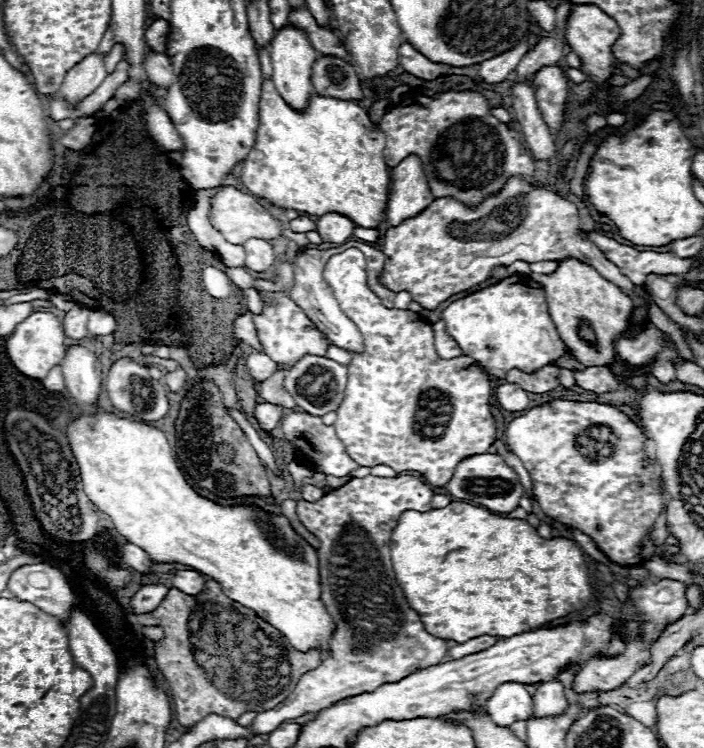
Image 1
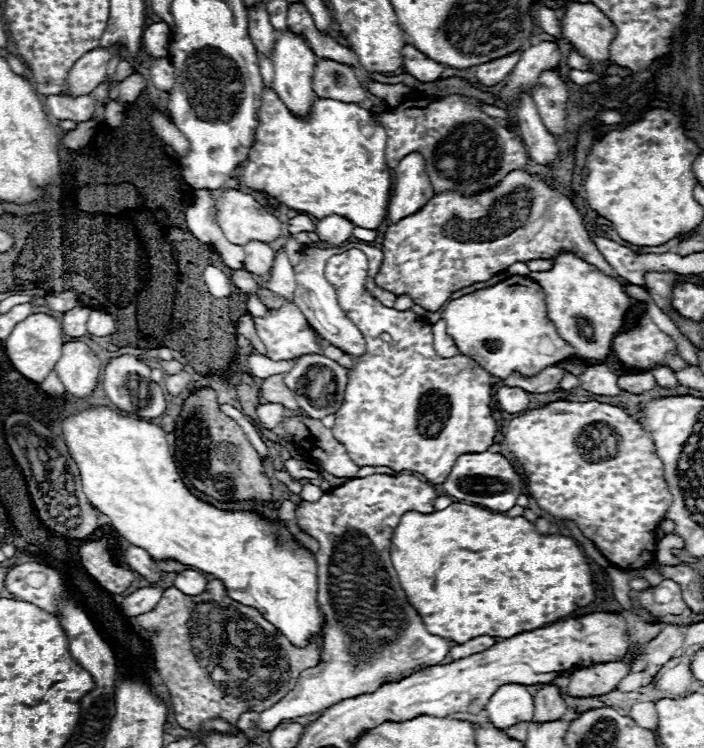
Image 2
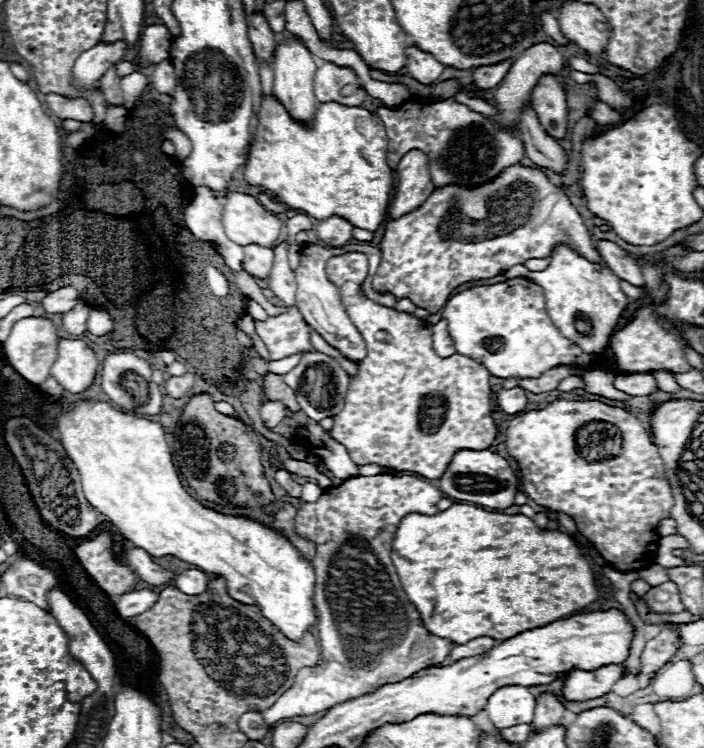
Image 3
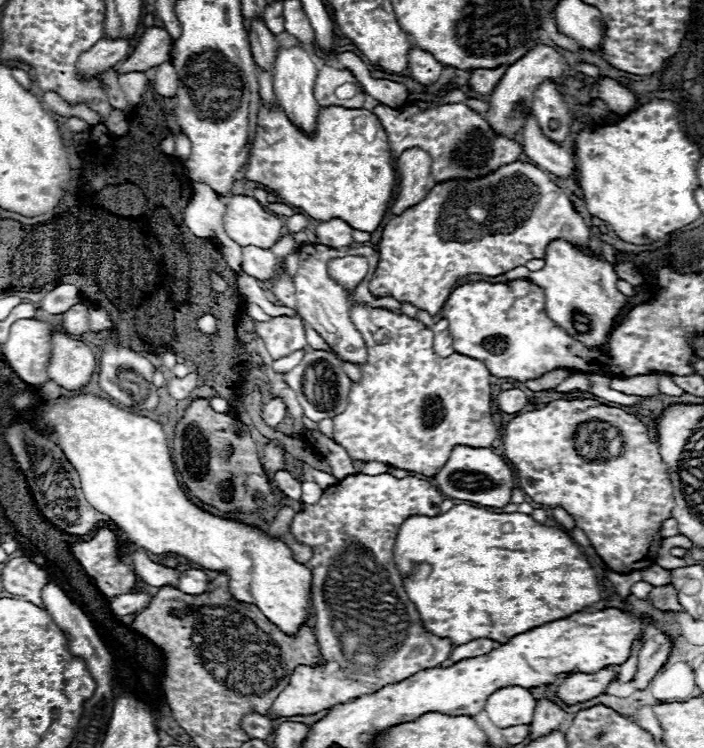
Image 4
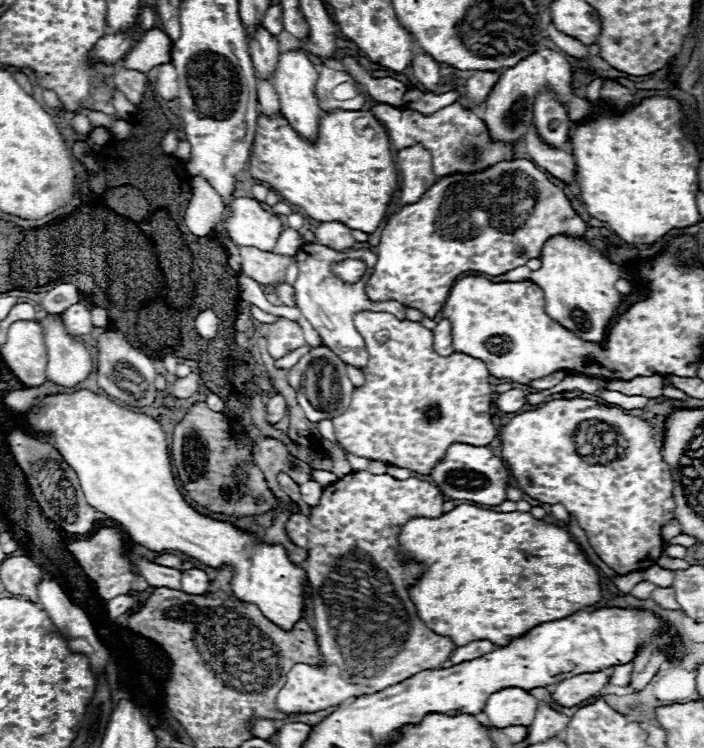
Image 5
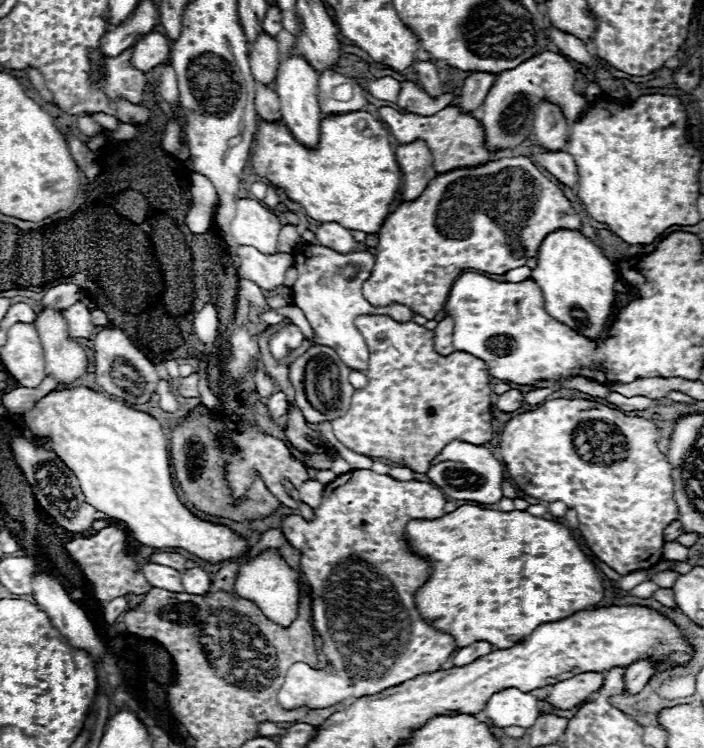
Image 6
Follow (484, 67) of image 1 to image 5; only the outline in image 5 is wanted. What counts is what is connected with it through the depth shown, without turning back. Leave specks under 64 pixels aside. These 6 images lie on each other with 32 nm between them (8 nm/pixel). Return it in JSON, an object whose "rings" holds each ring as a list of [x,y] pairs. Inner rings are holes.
{"rings":[[[476,70],[468,82],[466,82],[466,92],[464,92],[464,100],[468,102],[466,106],[470,106],[470,102],[484,102],[484,98],[488,96],[488,92],[494,88],[496,80],[500,78],[500,72],[488,72],[488,70]]]}

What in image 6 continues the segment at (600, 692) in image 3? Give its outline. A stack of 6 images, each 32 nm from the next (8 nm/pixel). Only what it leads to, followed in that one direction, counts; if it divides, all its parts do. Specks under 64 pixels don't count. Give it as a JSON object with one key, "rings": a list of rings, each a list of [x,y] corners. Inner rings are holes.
{"rings":[[[602,672],[578,674],[574,678],[568,678],[564,682],[554,684],[548,694],[548,702],[554,708],[570,710],[570,708],[578,706],[580,702],[584,702],[586,698],[590,698],[594,692],[598,692],[602,688],[602,684],[604,684]]]}

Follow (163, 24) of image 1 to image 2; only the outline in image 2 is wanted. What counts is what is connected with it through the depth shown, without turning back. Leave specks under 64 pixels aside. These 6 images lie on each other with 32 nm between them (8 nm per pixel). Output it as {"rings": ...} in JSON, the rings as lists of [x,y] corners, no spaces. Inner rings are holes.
{"rings":[[[164,22],[150,24],[144,30],[142,42],[144,42],[144,54],[146,56],[166,56],[168,54],[168,38],[170,38],[170,28]]]}

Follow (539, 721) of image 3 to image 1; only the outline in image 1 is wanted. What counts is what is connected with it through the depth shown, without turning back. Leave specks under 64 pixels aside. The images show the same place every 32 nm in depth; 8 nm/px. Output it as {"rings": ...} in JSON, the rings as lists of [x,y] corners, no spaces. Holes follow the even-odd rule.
{"rings":[[[560,680],[540,682],[534,692],[534,714],[536,716],[556,716],[568,706],[564,698],[564,684]]]}

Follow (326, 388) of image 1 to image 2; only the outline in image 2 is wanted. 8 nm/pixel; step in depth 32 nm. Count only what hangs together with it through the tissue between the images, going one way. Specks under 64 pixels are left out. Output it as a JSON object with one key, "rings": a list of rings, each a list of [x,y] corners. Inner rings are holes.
{"rings":[[[306,354],[302,356],[290,372],[284,374],[284,384],[294,392],[298,406],[312,418],[324,418],[326,414],[338,412],[344,400],[344,390],[348,384],[348,372],[338,362],[320,356],[320,354]]]}

